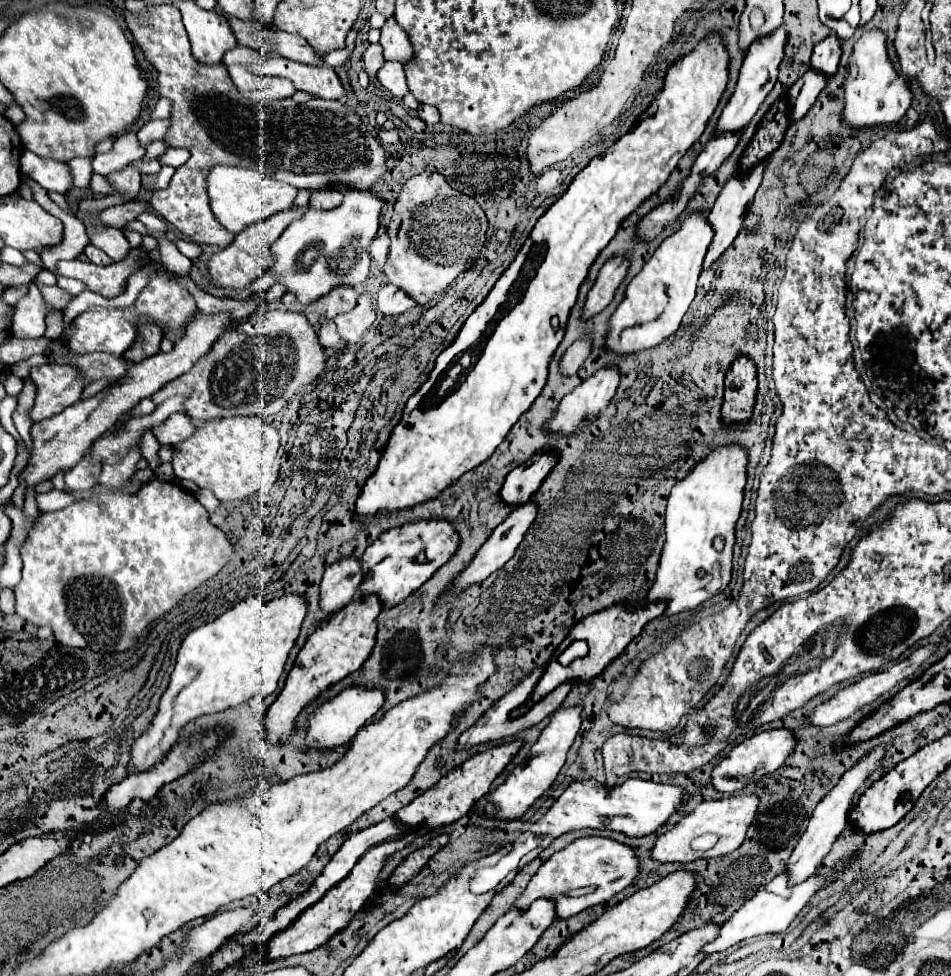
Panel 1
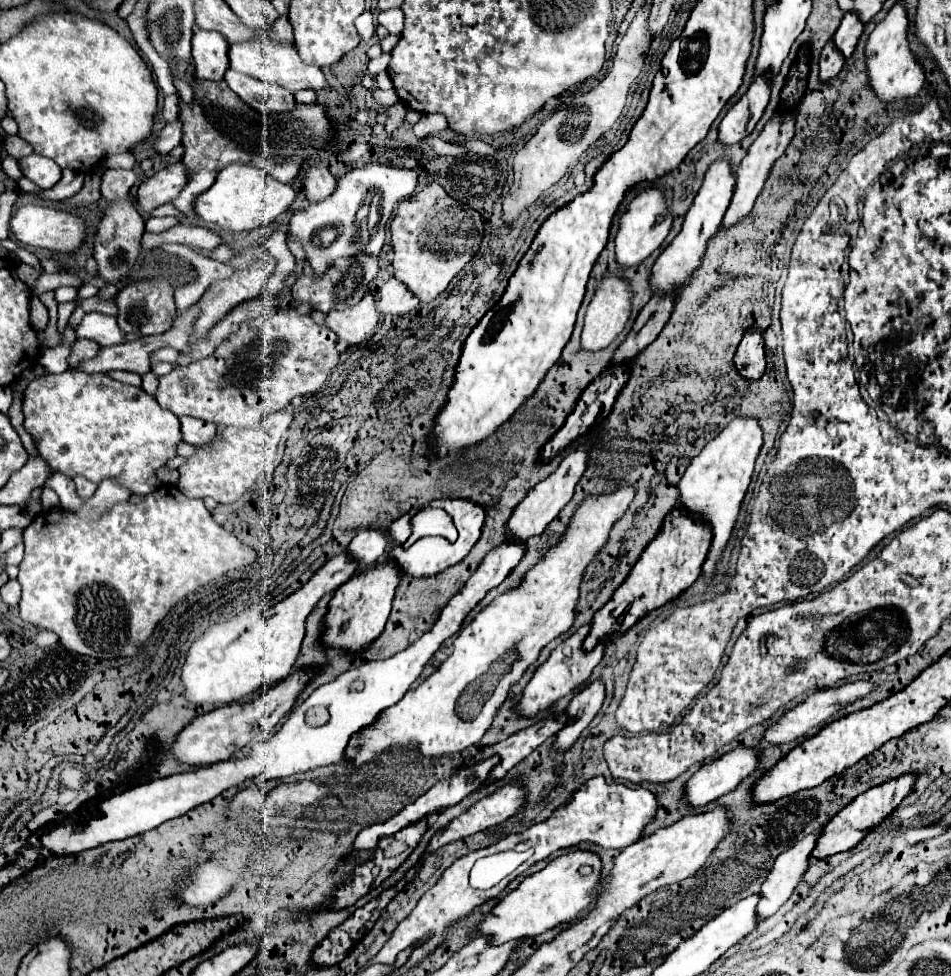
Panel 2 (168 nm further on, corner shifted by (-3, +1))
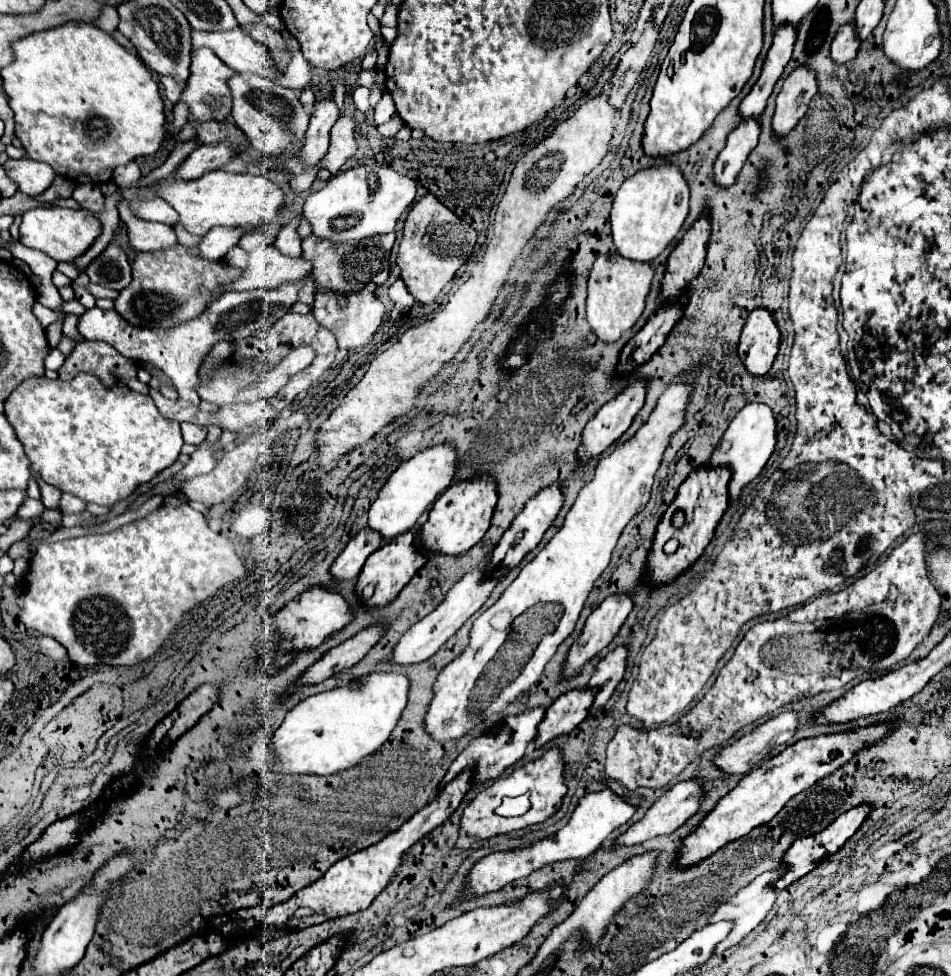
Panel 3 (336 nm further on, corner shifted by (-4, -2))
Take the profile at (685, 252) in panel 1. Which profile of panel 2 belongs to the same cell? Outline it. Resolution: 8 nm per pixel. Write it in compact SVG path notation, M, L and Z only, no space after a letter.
M717 160L711 164L709 174L705 174L705 182L693 200L689 212L685 214L685 222L681 232L673 238L673 242L661 252L661 256L655 260L651 274L649 274L649 292L659 294L659 296L671 296L671 294L681 294L685 286L691 282L691 278L697 274L701 260L707 252L709 240L719 232L721 218L731 202L735 178L731 174L729 162L727 160Z

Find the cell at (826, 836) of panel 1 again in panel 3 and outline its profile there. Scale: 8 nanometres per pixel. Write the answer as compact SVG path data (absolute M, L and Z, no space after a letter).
M782 867L762 873L756 881L742 887L732 899L722 903L712 913L708 923L716 923L716 921L734 923L728 937L714 947L714 955L722 953L734 943L740 943L752 931L752 923L760 923L765 919L776 901L776 889L772 889L772 885L780 875L782 875Z

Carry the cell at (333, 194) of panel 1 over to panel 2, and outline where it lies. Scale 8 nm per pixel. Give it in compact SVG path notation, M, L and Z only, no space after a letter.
M311 166L305 174L305 192L307 192L307 202L317 204L325 198L329 198L337 188L337 180L329 174L327 168L321 166Z

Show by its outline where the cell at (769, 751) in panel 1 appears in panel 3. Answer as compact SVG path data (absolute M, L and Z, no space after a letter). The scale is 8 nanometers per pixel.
M698 779L676 783L654 801L654 805L638 823L634 823L626 833L616 837L614 845L638 845L646 839L672 833L686 819L690 819L694 811L698 811L700 803L702 789L698 789Z

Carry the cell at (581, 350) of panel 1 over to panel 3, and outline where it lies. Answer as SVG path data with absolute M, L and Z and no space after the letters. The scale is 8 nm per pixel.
M608 253L600 255L590 271L588 279L588 303L586 303L586 315L592 331L606 343L618 341L622 333L634 327L638 317L644 311L646 297L650 293L654 277L652 263L640 263L622 257L620 253Z

